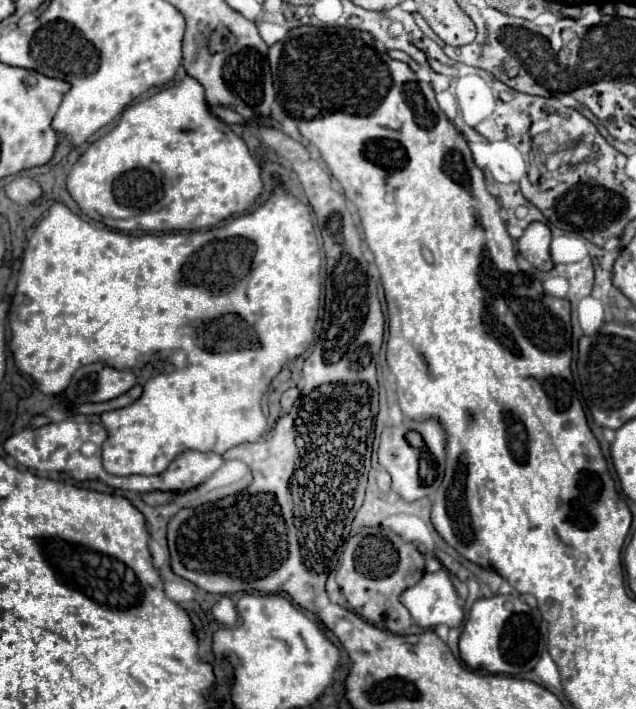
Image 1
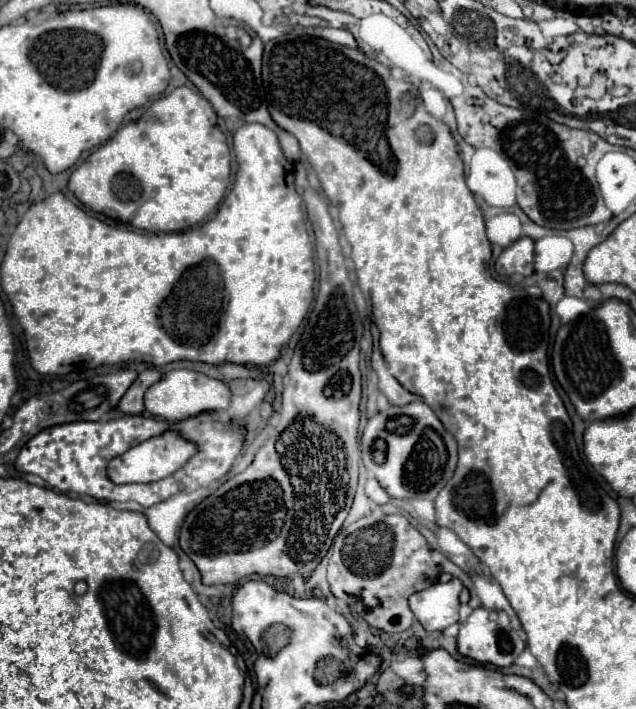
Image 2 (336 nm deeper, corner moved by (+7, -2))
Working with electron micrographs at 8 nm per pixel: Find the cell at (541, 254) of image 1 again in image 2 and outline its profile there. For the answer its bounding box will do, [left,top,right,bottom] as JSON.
[496,238,534,276]

